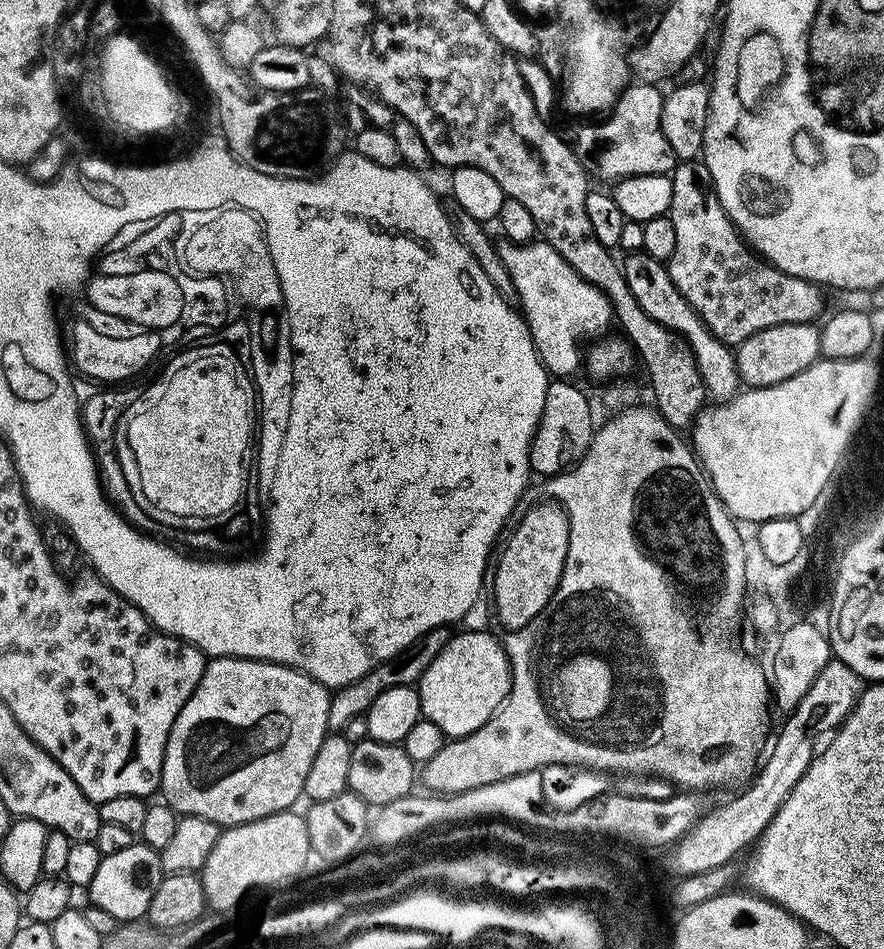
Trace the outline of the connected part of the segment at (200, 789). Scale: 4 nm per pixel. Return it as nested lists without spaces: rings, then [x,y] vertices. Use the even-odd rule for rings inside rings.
[[[218,656],[209,659],[204,669],[204,677],[200,679],[200,685],[194,690],[186,706],[182,706],[166,744],[158,789],[159,795],[164,795],[163,803],[180,816],[206,818],[220,828],[248,824],[250,821],[260,820],[272,813],[291,809],[295,805],[292,803],[304,796],[306,774],[310,774],[314,756],[318,754],[324,737],[329,735],[328,715],[331,702],[332,692],[329,689],[319,684],[314,678],[310,678],[305,672],[299,672],[297,668],[290,668],[286,664],[274,664],[266,660],[246,660],[238,656]]]

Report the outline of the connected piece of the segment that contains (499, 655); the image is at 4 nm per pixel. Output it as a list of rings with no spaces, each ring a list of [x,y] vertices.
[[[464,632],[461,636],[459,633],[453,635],[448,645],[438,654],[438,658],[434,658],[434,662],[430,662],[430,666],[422,674],[418,685],[420,710],[423,719],[440,727],[445,737],[469,736],[500,709],[511,687],[512,666],[508,660],[508,653],[504,651],[503,643],[497,637],[495,640],[488,632]]]

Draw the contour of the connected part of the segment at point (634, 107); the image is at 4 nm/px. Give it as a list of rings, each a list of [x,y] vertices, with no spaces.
[[[632,82],[619,93],[614,107],[607,113],[608,120],[601,124],[584,124],[576,132],[574,151],[582,161],[585,169],[593,177],[601,176],[604,180],[615,182],[626,176],[641,176],[642,174],[664,174],[669,171],[670,153],[666,134],[662,134],[662,106],[665,93],[659,92],[657,85],[652,82]]]

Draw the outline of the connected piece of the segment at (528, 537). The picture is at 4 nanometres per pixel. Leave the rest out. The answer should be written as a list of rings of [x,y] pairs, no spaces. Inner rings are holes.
[[[551,501],[532,507],[520,520],[494,566],[496,612],[507,631],[524,629],[544,612],[565,568],[569,550],[569,520],[563,508]]]

